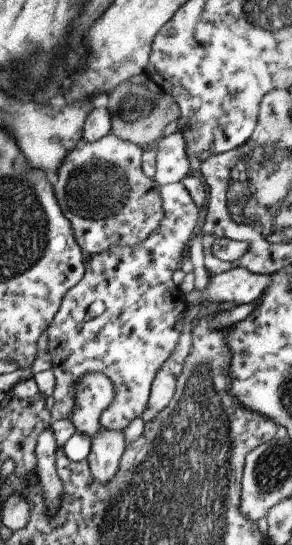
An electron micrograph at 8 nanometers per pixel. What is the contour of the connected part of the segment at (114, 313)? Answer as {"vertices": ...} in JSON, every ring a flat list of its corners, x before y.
{"vertices":[[181,182,158,187,163,211,159,226,135,246,111,246,101,254,86,256,81,280,65,293,59,310,44,330,47,332,45,352,50,356,50,369,54,376,54,403,49,410,52,422,71,416,71,410,75,408,73,392,79,376,83,376,85,372,101,372,111,381,113,400,99,414,99,424,107,430,123,430,143,412,151,382,179,340,187,304,179,287,173,285,171,274,180,267,180,260,186,255,193,228,199,218,199,210]]}

